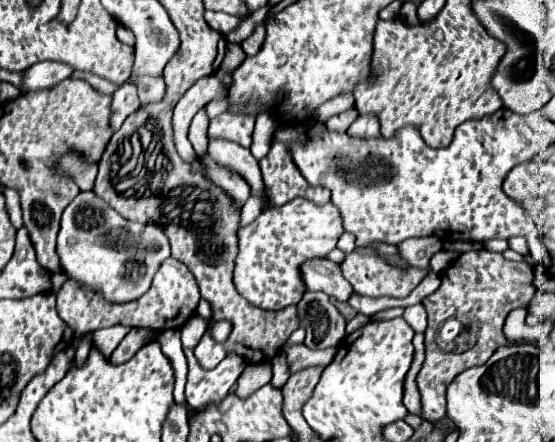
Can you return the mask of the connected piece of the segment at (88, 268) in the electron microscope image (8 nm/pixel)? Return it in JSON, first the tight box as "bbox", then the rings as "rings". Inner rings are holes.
{"bbox":[56,192,170,304],"rings":[[[80,192],[62,214],[56,252],[60,268],[80,286],[100,294],[110,304],[122,304],[148,292],[162,260],[170,258],[166,234],[154,226],[124,220],[92,192]]]}

